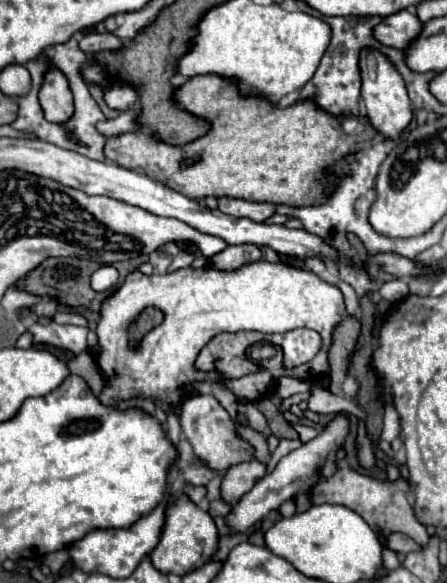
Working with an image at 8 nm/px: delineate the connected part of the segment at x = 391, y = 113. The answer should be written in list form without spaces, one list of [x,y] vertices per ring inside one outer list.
[[[364,51],[360,53],[360,73],[362,73],[362,99],[366,105],[366,117],[370,119],[372,127],[378,129],[378,133],[390,139],[398,139],[402,129],[408,127],[408,123],[412,121],[412,105],[410,105],[402,75],[396,71],[394,63],[380,51],[378,51],[378,69],[374,77],[368,73]]]

